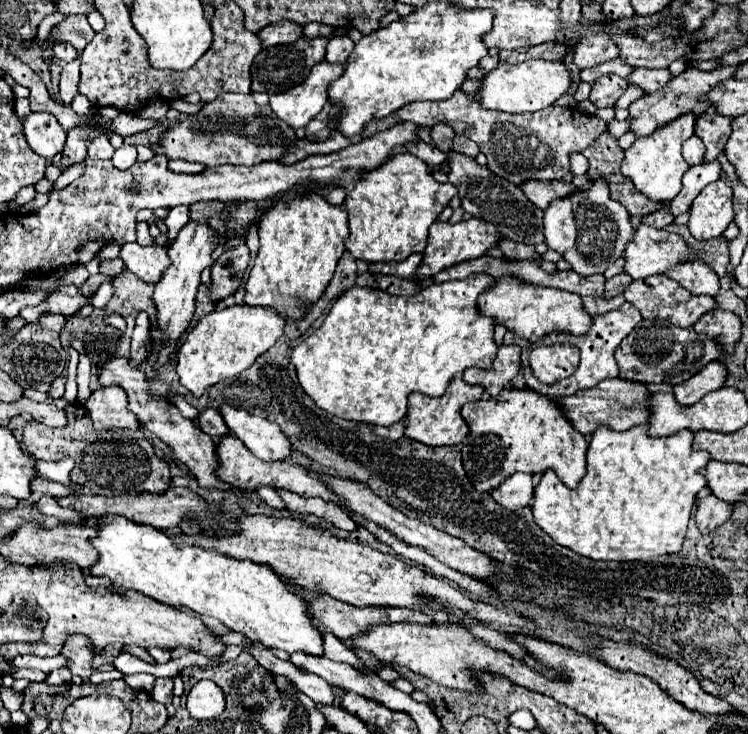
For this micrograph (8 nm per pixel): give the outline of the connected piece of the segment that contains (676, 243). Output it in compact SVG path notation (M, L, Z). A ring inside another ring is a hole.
M640 224L636 228L634 240L626 246L624 258L626 258L624 272L628 272L632 278L646 278L646 276L654 276L654 274L666 274L668 268L676 268L678 264L700 260L702 254L696 252L692 246L688 246L680 234L672 234L666 230L658 230L658 228Z

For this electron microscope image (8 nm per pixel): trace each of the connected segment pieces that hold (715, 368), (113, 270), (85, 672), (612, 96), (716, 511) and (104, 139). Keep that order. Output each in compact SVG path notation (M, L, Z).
M712 360L706 368L702 368L702 372L694 374L690 380L676 384L674 386L674 396L680 404L684 406L692 406L696 404L702 396L706 396L712 390L718 390L724 386L726 382L726 364L720 360Z
M114 258L114 260L102 260L100 262L100 272L102 274L108 274L108 276L118 276L122 272L124 264L120 258Z
M72 636L70 640L66 640L62 654L70 660L72 674L82 674L84 680L90 676L90 662L94 658L90 640L86 640L84 636Z
M604 74L600 76L594 84L592 84L592 92L590 92L590 102L596 108L606 108L606 106L614 106L614 102L624 94L624 90L628 88L626 80L616 76L616 74Z
M714 494L702 498L698 502L698 512L696 512L696 524L702 534L712 532L716 526L724 524L732 516L732 504L716 498Z
M98 136L88 146L88 158L92 160L112 160L114 146L110 144L108 136Z

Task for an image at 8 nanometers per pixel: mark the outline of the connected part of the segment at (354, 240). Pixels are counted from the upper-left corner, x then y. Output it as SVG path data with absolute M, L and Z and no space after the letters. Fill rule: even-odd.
M406 152L388 158L388 164L370 172L362 184L356 184L346 194L344 208L350 226L350 236L344 242L346 250L364 262L400 262L414 252L424 252L430 226L456 192L454 184L436 182L432 172L414 154Z

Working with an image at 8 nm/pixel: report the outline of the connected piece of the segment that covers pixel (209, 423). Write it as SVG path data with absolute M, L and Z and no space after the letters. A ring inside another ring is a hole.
M214 408L202 410L202 412L198 414L198 420L196 420L196 422L198 422L198 426L202 428L202 432L206 432L206 434L212 436L212 438L218 438L218 436L226 436L226 434L228 434L220 412L214 410Z

